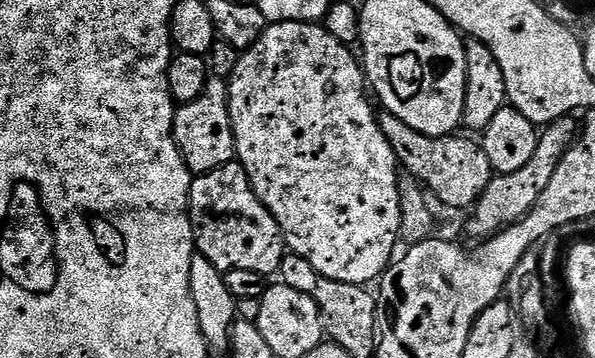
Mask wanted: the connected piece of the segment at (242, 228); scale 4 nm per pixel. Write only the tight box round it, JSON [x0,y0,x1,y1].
[188,161,286,276]

